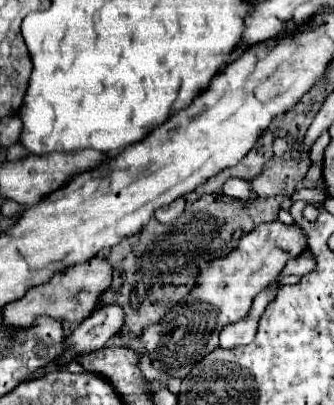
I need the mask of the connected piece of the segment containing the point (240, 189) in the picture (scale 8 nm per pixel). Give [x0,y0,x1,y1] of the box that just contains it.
[221,178,257,202]

